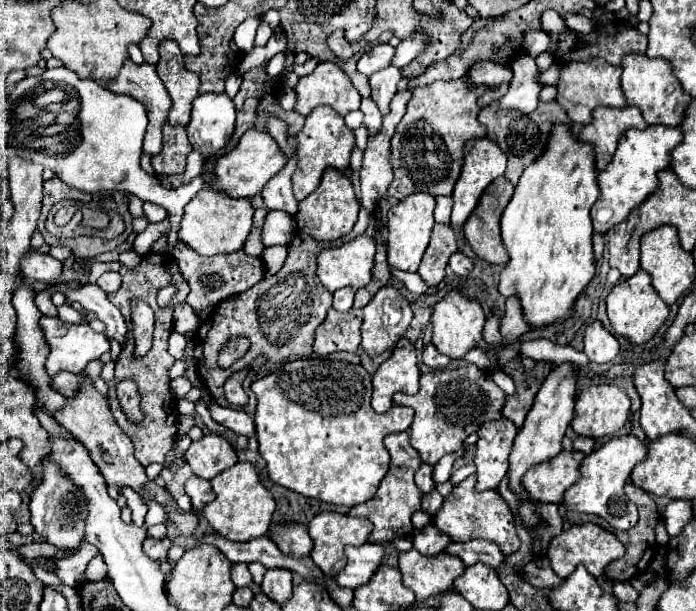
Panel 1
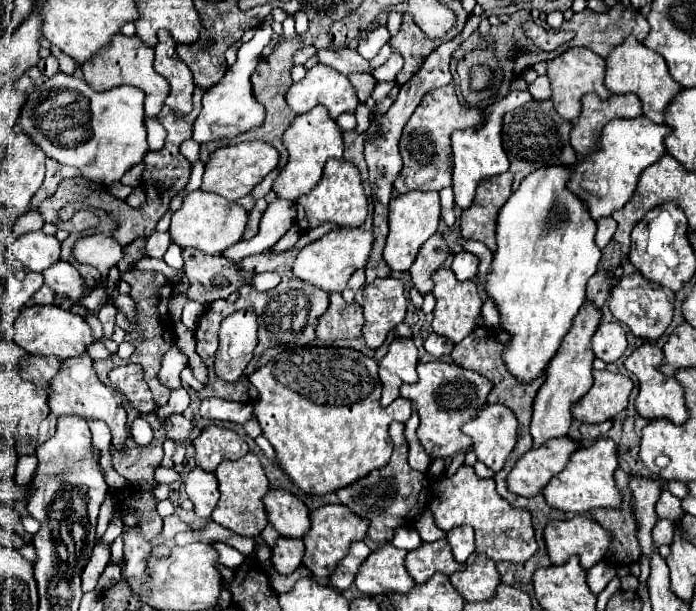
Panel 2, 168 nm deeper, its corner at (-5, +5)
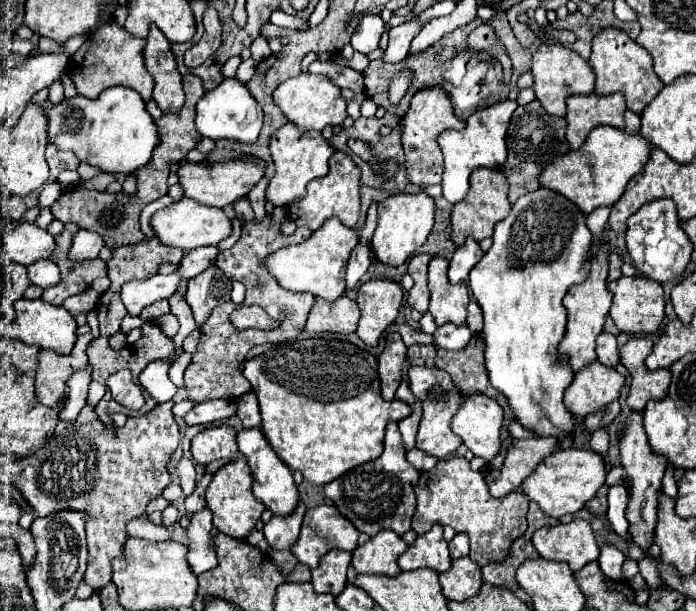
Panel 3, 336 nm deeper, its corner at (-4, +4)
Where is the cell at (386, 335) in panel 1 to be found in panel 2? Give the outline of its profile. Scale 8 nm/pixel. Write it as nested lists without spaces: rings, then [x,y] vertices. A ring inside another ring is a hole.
[[[384,277],[364,287],[364,329],[362,337],[368,347],[378,349],[388,333],[404,321],[408,299],[400,279]]]

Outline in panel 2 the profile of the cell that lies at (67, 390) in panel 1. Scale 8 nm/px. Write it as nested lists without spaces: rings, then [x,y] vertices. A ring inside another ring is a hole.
[[[28,355],[26,361],[20,365],[22,375],[34,383],[50,383],[52,377],[62,369],[62,361],[56,357],[38,357],[38,355]]]

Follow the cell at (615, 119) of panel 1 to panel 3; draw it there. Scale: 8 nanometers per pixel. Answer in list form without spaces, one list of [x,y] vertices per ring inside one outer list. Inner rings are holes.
[[[621,92],[611,96],[569,96],[567,98],[567,142],[571,148],[579,148],[587,134],[595,126],[615,126],[623,128],[625,112],[625,98]]]

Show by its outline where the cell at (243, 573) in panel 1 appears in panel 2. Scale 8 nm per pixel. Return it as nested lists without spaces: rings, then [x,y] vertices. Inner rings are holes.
[[[214,545],[214,549],[218,549],[218,553],[220,553],[220,563],[224,565],[224,567],[228,567],[228,569],[236,569],[238,565],[242,565],[242,555],[236,551],[236,549],[232,549],[230,545]],[[236,551],[236,553],[234,553]]]

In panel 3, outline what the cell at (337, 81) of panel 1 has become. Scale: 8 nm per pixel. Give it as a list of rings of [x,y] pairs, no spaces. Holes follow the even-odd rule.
[[[299,74],[297,78],[289,78],[281,86],[277,86],[277,90],[273,92],[273,100],[287,116],[287,120],[297,124],[297,128],[303,132],[321,132],[325,126],[339,126],[347,118],[341,88],[337,88],[323,74]]]

